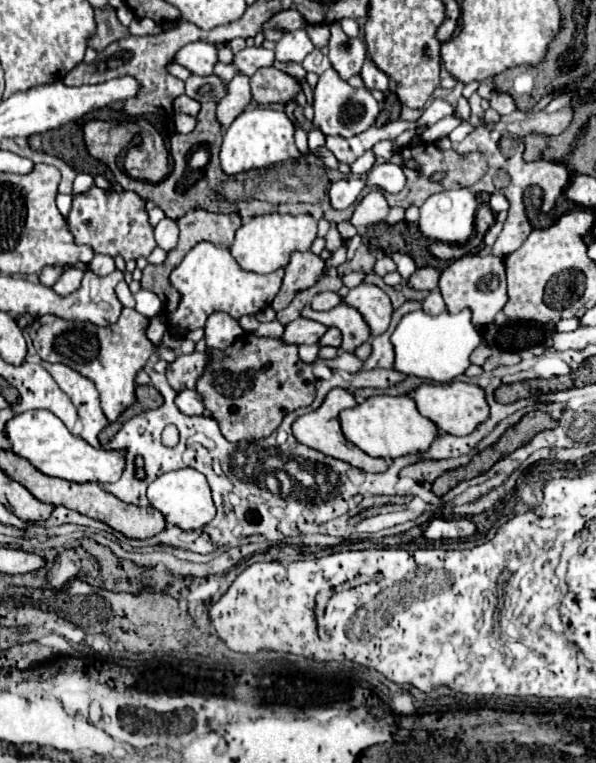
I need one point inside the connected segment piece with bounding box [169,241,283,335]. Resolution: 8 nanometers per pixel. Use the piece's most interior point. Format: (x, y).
(209, 280)

